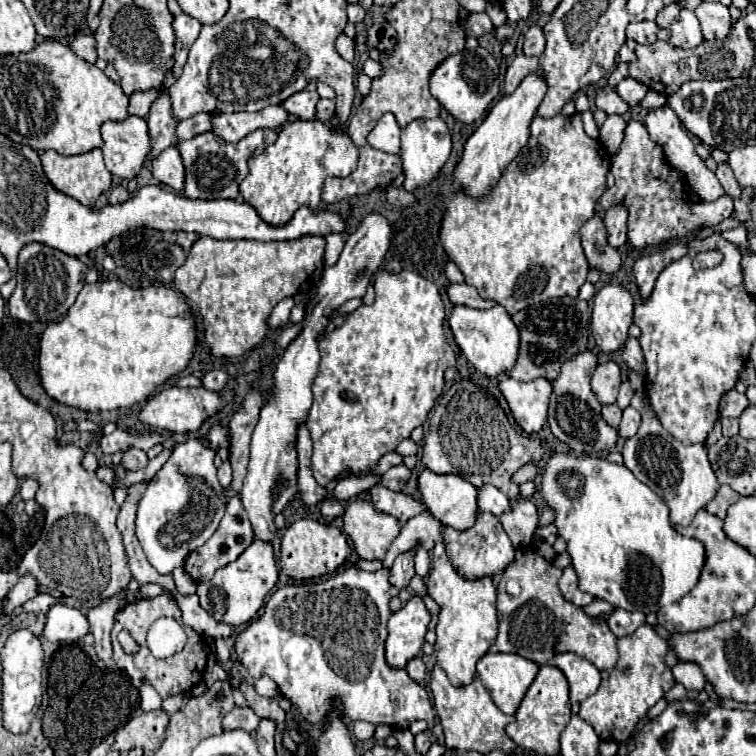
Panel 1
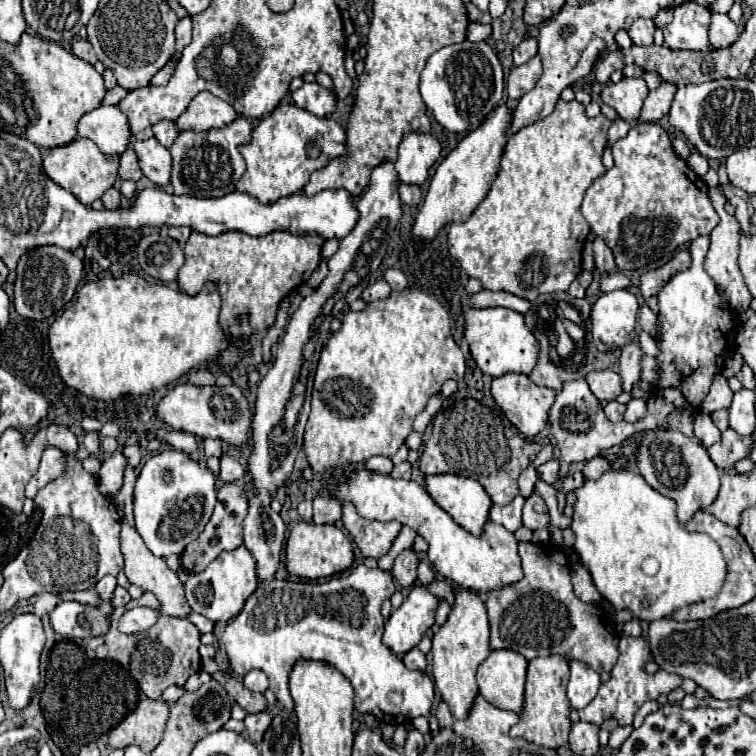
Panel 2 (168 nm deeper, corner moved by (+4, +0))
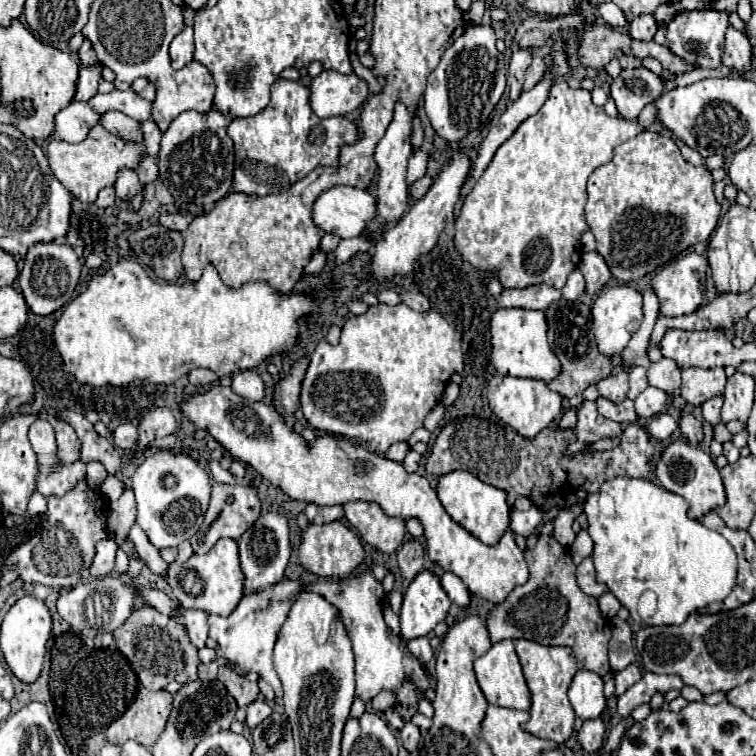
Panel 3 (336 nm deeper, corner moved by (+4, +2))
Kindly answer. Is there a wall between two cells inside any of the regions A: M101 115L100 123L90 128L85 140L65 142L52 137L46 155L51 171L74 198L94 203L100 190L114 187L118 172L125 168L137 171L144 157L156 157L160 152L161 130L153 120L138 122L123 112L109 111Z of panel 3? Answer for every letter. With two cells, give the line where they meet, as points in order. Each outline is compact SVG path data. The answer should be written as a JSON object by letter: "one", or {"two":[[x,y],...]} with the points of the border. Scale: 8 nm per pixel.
{"A":{"two":[[100,122],[112,133],[133,141],[139,141],[141,138],[138,122]]}}

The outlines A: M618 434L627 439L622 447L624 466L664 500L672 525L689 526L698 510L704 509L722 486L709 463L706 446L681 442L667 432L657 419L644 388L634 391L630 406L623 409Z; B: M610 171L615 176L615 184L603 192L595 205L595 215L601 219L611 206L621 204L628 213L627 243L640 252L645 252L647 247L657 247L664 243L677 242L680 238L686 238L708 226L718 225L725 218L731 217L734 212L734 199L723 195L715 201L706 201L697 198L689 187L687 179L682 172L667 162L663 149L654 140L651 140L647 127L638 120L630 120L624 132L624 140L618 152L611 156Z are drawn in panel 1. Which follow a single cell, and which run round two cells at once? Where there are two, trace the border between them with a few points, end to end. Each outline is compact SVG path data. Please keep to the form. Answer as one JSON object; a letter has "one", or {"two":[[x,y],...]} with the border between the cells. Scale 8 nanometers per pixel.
{"A":{"two":[[630,406],[641,415],[641,420],[636,431],[627,439]]},"B":"one"}

